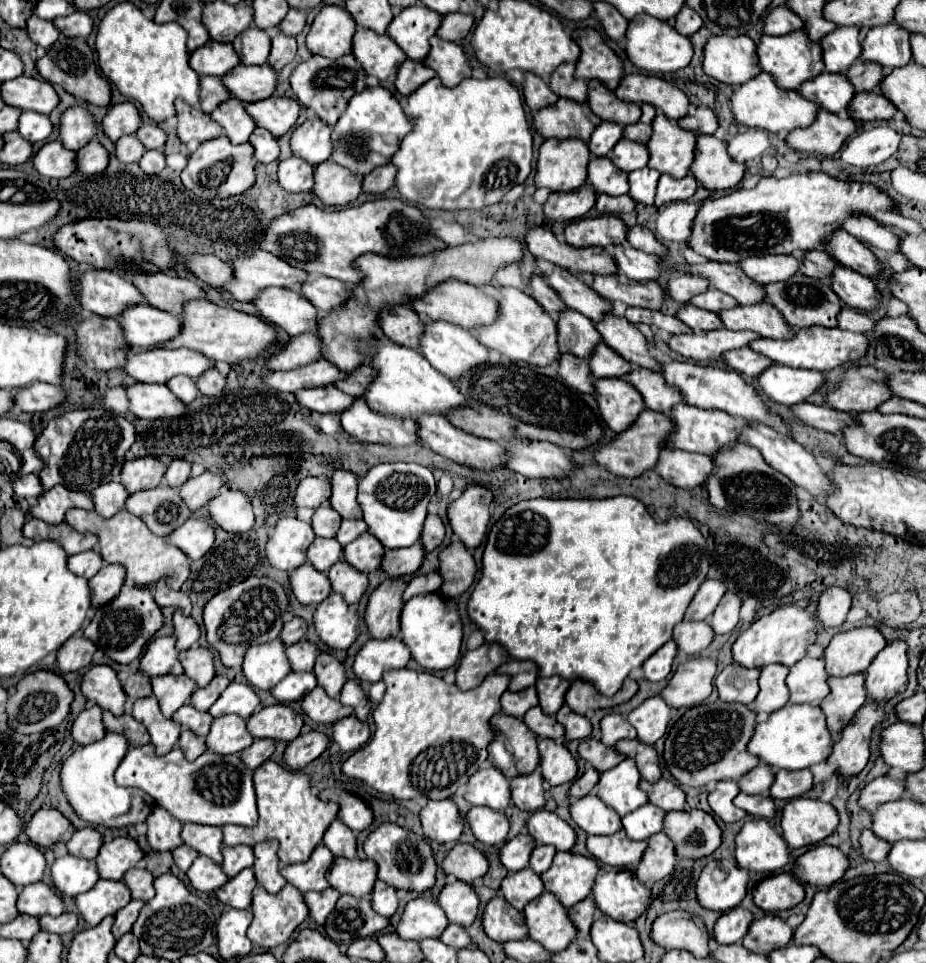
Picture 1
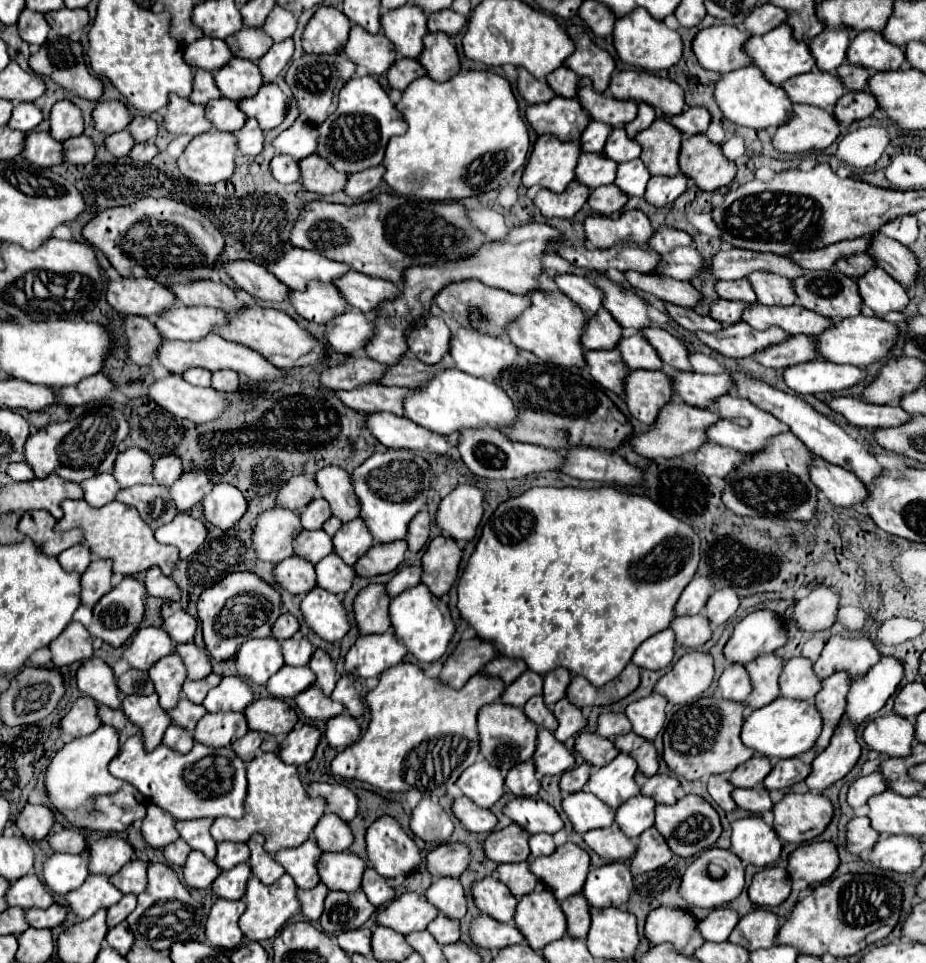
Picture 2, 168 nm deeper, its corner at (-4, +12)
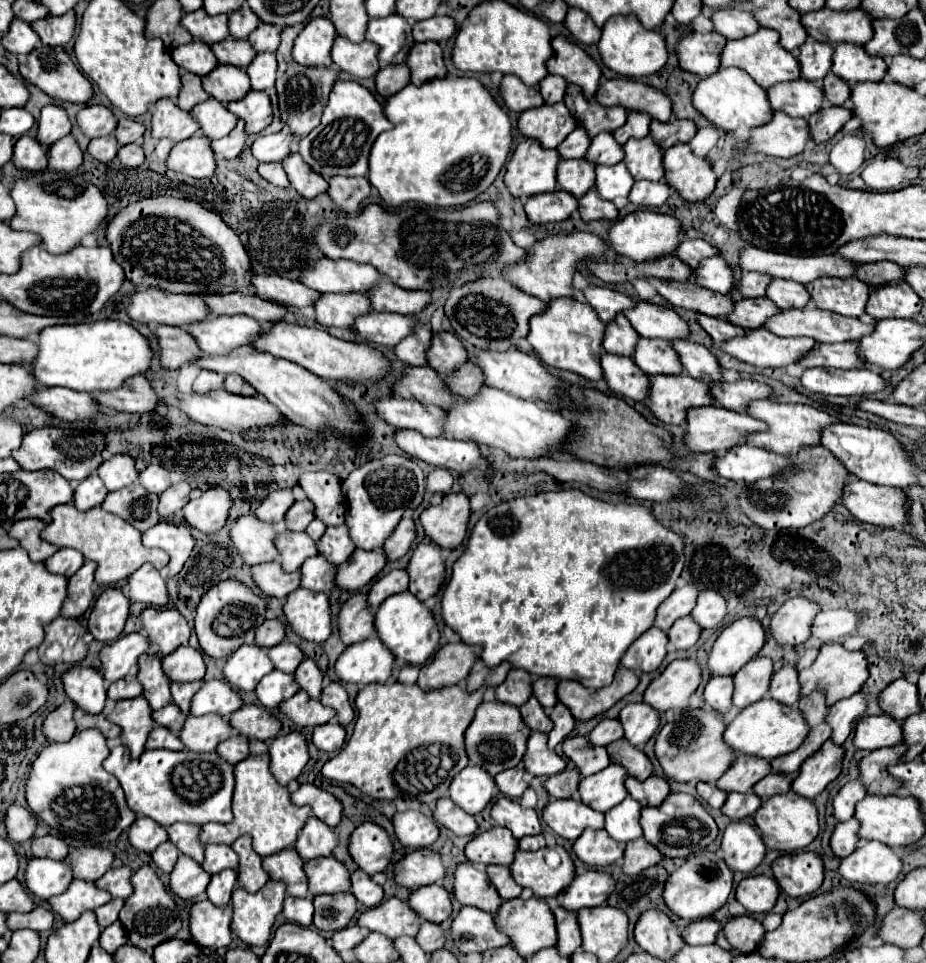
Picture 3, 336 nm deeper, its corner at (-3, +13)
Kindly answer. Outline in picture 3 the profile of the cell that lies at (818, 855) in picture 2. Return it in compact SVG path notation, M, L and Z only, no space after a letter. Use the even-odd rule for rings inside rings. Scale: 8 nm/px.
M786 853L772 863L772 873L782 893L804 897L822 887L824 863L816 853Z

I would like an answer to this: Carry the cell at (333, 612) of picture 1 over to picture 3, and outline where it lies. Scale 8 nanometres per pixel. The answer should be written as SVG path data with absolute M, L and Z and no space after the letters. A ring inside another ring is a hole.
M298 587L286 597L282 611L292 631L306 641L324 643L332 633L330 603L324 593L304 591Z

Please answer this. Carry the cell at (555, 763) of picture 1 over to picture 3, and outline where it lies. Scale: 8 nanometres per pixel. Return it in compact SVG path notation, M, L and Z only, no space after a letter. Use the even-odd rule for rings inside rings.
M532 733L528 739L528 749L524 753L524 769L534 777L536 775L550 777L564 771L566 767L566 761L560 755L556 755L556 751L550 751L546 747L546 741L548 737L540 733Z

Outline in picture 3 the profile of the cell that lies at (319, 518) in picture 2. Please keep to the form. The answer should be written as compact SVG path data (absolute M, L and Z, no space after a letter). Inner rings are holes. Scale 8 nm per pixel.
M308 499L296 501L296 503L288 509L288 513L286 513L286 517L284 517L286 527L288 527L290 531L304 531L312 519L314 519L314 515L312 515L312 503L308 503Z

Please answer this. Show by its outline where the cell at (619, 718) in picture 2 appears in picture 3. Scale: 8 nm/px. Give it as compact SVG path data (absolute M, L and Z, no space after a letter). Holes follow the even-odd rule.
M602 719L592 731L590 731L590 743L592 745L608 745L612 741L622 739L624 729L620 727L618 719Z

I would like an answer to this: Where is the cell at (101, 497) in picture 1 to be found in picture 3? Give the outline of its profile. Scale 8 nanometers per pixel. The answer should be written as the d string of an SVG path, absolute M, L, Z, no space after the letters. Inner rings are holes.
M90 475L82 483L76 485L76 489L74 489L74 507L80 509L80 511L88 511L96 505L102 505L106 493L108 491L102 485L102 479L98 475Z

